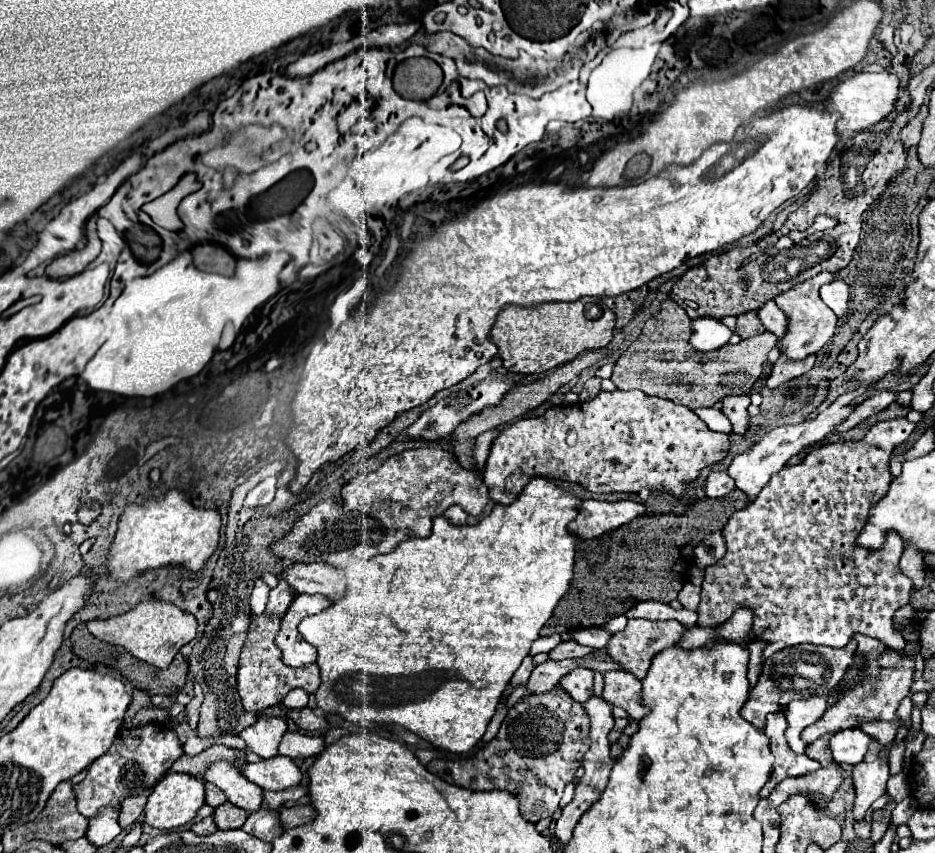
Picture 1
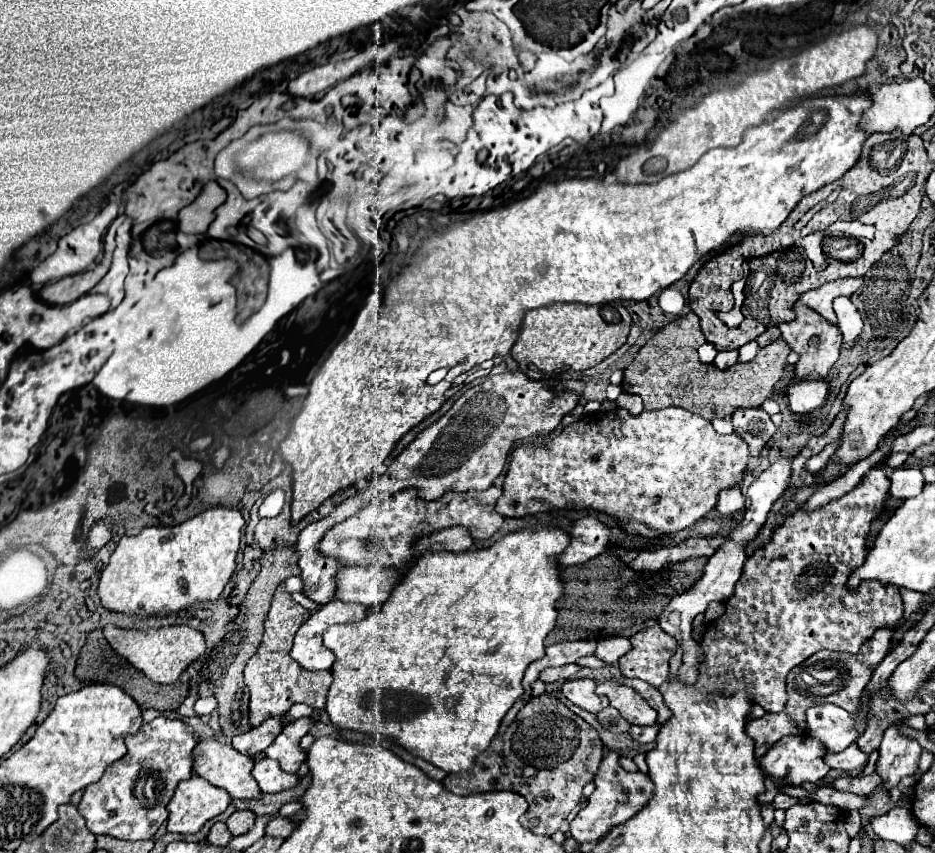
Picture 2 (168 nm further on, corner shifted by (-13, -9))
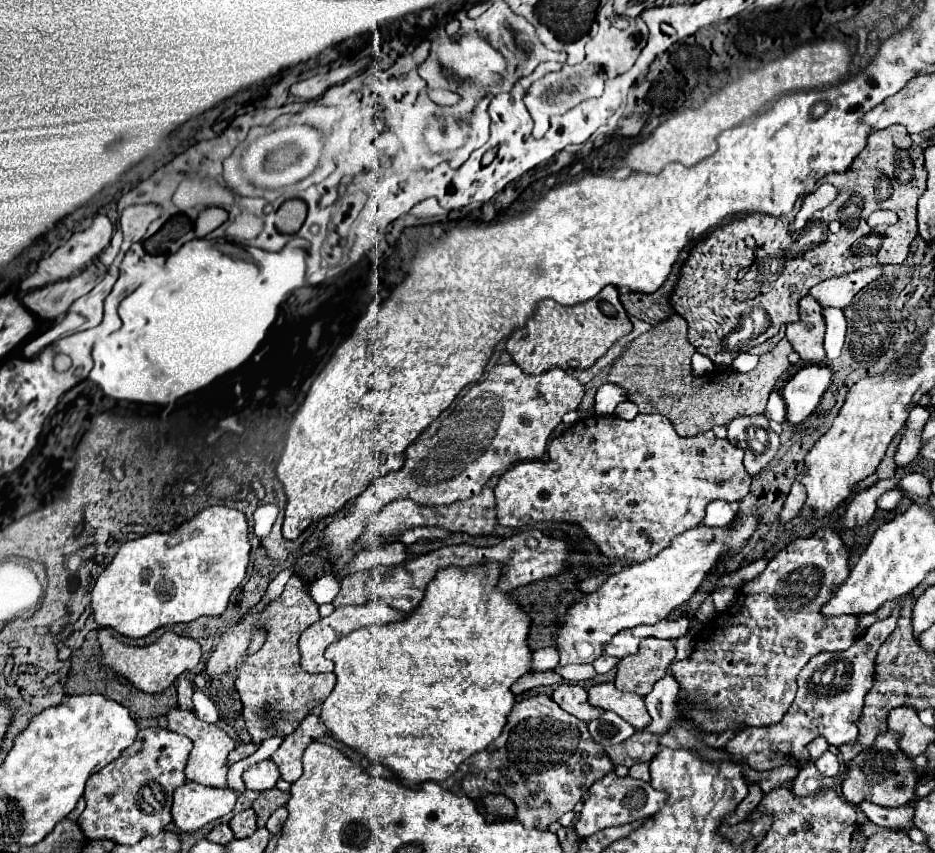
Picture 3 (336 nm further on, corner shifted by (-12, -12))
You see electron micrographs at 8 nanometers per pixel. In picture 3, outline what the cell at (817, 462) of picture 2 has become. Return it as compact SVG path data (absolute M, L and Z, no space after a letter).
M801 474L799 478L793 482L793 488L785 500L785 506L783 506L783 512L781 512L781 518L779 518L779 524L789 524L799 512L801 512L801 506L805 504L805 488L801 486Z

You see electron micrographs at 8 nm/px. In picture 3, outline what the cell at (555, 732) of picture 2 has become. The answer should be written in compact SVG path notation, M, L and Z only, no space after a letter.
M539 694L517 702L507 716L507 724L501 736L483 752L467 758L461 768L447 782L443 782L443 786L455 794L465 794L475 800L483 798L485 794L503 794L515 804L515 818L523 822L525 828L547 830L551 822L557 822L565 812L573 810L573 806L587 794L587 790L597 780L613 772L613 768L615 766L603 746L597 746L597 742L593 742L593 738L589 736L587 724L561 710L549 696Z

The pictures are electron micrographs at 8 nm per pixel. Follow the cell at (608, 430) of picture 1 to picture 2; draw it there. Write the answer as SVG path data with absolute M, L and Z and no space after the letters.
M680 407L660 411L644 409L636 417L626 409L614 409L610 413L598 411L582 415L544 445L522 445L514 449L496 511L504 517L526 517L550 509L596 509L614 515L630 533L644 537L678 533L694 525L716 505L720 489L734 487L742 481L748 457L748 447L742 437L734 433L718 435L710 421Z

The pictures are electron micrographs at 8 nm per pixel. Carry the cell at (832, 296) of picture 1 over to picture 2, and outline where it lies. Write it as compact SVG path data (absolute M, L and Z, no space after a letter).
M850 297L834 299L834 311L838 315L838 329L842 331L844 341L856 339L862 333L864 321L862 321L858 309L854 307L854 303L850 301Z

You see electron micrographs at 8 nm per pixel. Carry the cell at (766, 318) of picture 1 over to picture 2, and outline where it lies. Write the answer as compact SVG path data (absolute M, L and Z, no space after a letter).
M800 303L794 305L794 319L780 323L780 333L782 339L790 345L792 351L796 351L800 355L794 375L796 381L804 381L804 379L824 379L830 371L830 367L836 363L838 359L838 351L842 345L842 335L838 331L838 327L834 327L832 323L826 323L826 319L822 319L820 315L814 315L814 311L810 311L808 307L802 307Z

